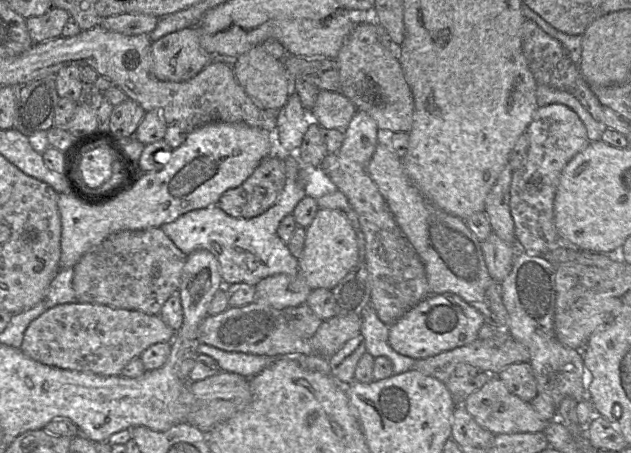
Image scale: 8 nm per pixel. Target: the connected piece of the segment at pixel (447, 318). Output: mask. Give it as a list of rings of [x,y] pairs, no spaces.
[[[453,293],[427,296],[389,326],[388,343],[397,353],[415,360],[465,346],[478,339],[483,315]]]

